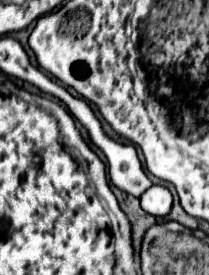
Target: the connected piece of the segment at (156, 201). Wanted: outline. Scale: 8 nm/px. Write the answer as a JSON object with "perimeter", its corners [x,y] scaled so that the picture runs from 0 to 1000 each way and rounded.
{"perimeter":[[[718,676],[679,713],[670,713],[679,756],[727,778],[727,785],[804,785],[823,756],[823,705],[794,676]]]}

